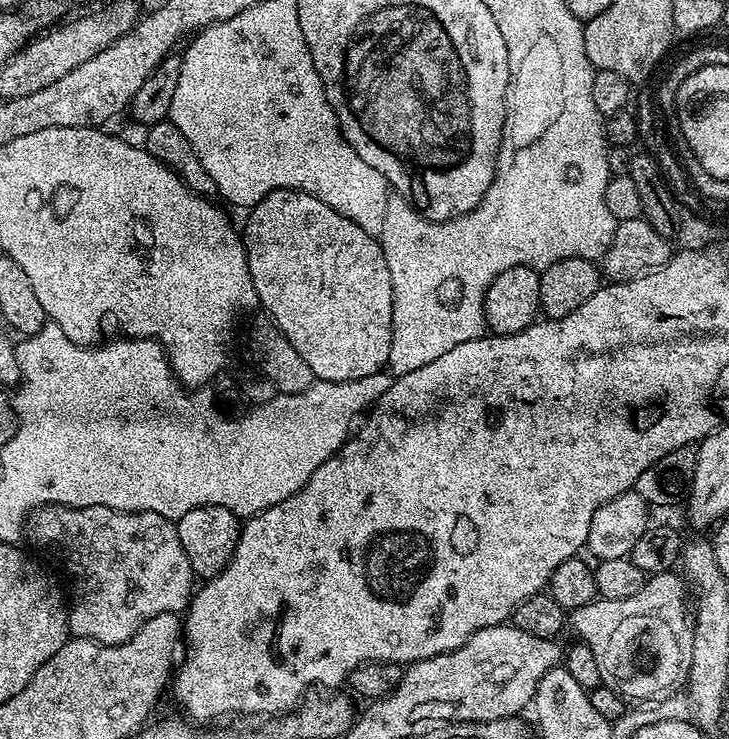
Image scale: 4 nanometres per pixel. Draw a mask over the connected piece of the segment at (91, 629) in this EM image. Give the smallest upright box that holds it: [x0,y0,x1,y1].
[26,504,194,644]

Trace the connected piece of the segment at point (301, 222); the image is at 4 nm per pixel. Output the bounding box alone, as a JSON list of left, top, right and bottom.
[242,188,392,382]

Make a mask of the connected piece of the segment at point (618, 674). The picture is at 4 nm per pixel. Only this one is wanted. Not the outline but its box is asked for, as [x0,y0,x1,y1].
[570,571,693,702]

